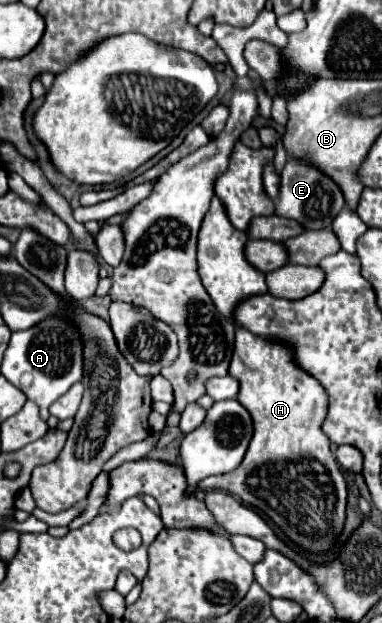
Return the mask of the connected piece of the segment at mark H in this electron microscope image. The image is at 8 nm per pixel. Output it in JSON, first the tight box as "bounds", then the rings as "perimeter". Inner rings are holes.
{"bounds":[198,326,346,552],"perimeter":[[[238,326],[236,328],[236,344],[234,344],[234,356],[230,362],[230,376],[238,378],[240,392],[238,402],[252,414],[254,420],[254,436],[250,440],[246,458],[242,460],[242,466],[238,470],[232,470],[230,474],[210,476],[198,484],[200,490],[212,488],[212,490],[226,490],[234,496],[238,496],[242,502],[256,506],[266,516],[270,516],[284,532],[286,536],[310,552],[326,552],[334,546],[336,538],[342,532],[344,526],[344,510],[346,510],[346,482],[342,476],[342,470],[336,462],[336,456],[330,452],[330,440],[326,434],[322,434],[322,422],[326,418],[328,410],[328,394],[316,382],[306,370],[302,370],[294,360],[294,350],[290,344],[268,340],[256,334],[250,334],[250,330]],[[300,458],[314,458],[324,466],[268,466],[276,462],[292,462]]]}

